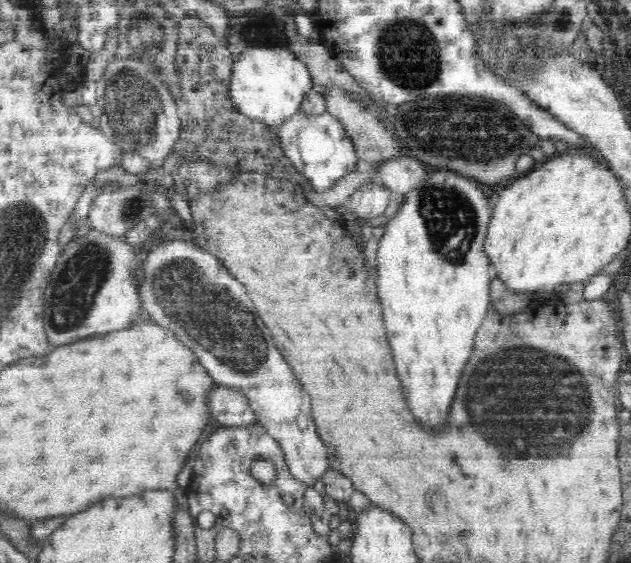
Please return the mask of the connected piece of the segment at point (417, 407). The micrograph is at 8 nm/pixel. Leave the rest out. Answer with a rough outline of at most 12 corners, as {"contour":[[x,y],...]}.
{"contour":[[432,171],[374,278],[411,413],[441,429],[489,307],[489,199]]}

